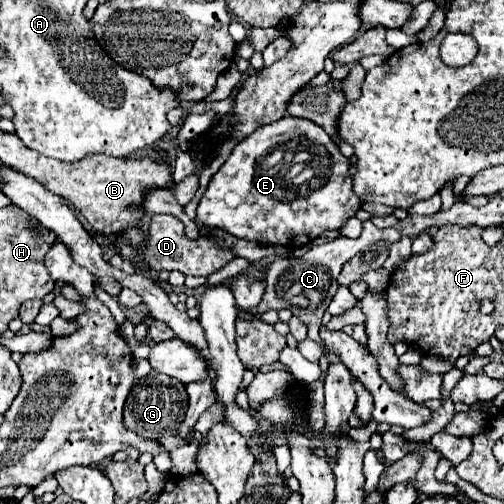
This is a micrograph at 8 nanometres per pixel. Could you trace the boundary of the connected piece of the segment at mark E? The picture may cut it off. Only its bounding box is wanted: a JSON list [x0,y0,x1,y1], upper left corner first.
[196,116,360,248]

